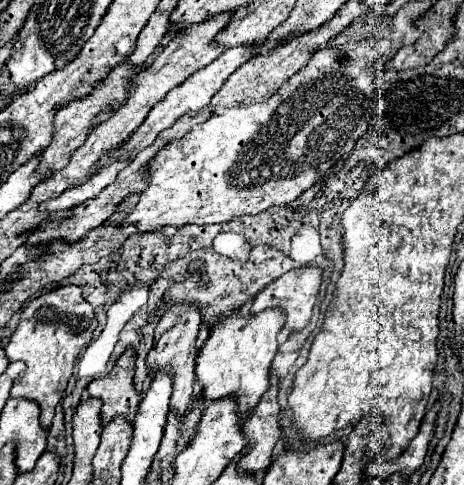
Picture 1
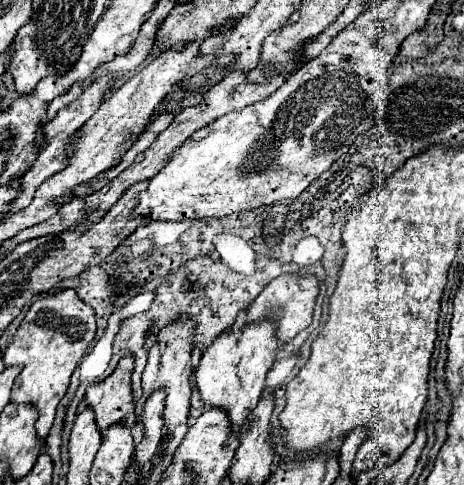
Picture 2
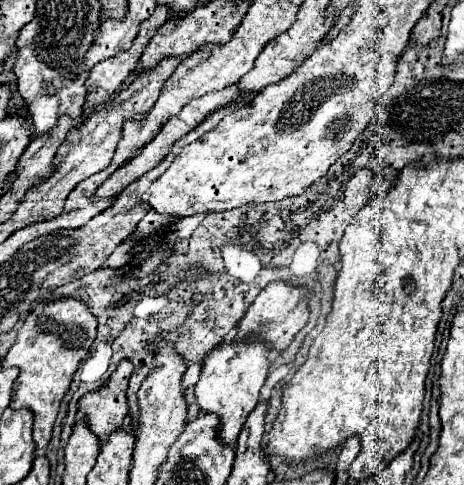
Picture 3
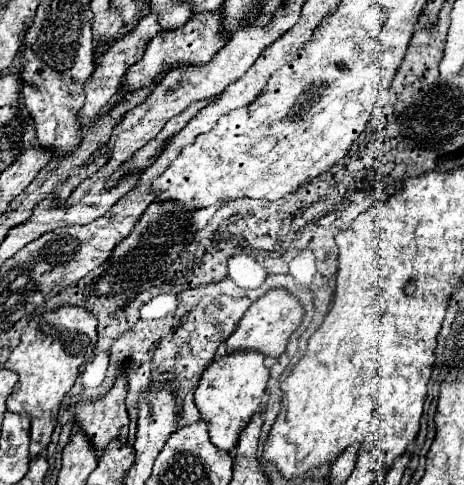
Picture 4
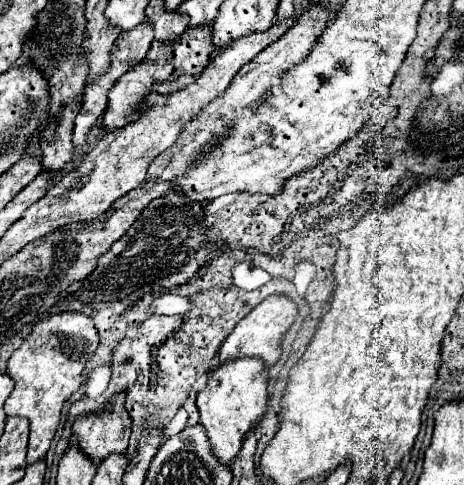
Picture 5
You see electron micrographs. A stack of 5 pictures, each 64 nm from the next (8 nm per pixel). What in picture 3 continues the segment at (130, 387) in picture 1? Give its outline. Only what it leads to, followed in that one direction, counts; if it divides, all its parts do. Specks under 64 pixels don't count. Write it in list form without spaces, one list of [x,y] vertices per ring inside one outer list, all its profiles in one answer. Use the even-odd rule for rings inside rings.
[[[122,360],[108,378],[106,386],[98,388],[96,392],[88,392],[78,400],[78,412],[84,412],[84,422],[102,444],[116,430],[130,432],[126,390],[132,370],[132,364]]]

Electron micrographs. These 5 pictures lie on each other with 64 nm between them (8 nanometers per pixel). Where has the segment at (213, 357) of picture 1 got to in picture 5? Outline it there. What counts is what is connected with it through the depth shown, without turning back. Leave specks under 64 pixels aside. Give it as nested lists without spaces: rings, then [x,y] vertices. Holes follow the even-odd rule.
[[[240,358],[214,368],[208,376],[206,388],[198,392],[196,406],[200,410],[200,424],[206,428],[214,456],[220,464],[228,466],[240,452],[242,442],[250,430],[254,430],[268,414],[268,374],[262,360]]]

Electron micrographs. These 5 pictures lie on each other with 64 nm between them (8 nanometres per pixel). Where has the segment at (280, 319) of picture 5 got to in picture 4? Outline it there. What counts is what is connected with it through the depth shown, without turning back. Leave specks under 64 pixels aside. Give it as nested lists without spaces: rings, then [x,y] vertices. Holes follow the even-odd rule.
[[[284,288],[270,290],[260,300],[256,300],[256,304],[252,304],[252,308],[248,308],[246,316],[240,320],[234,334],[226,340],[226,352],[254,350],[268,358],[278,358],[286,350],[288,336],[298,328],[302,316],[304,316],[304,308],[290,292],[286,292]]]

